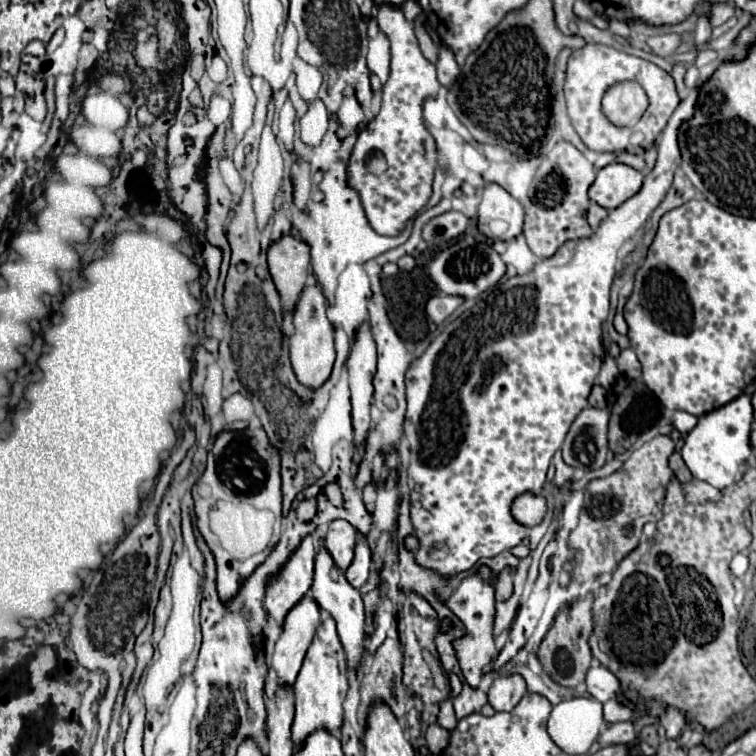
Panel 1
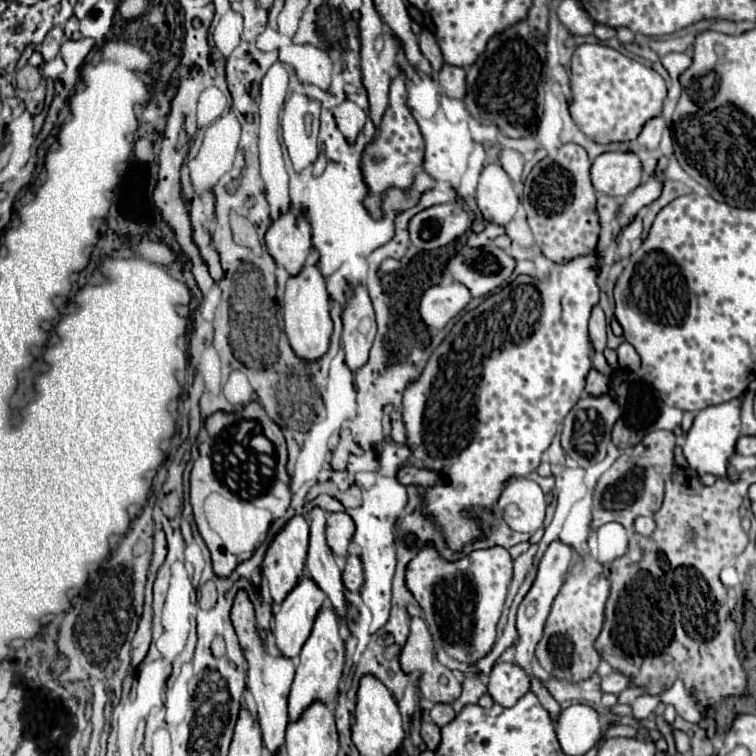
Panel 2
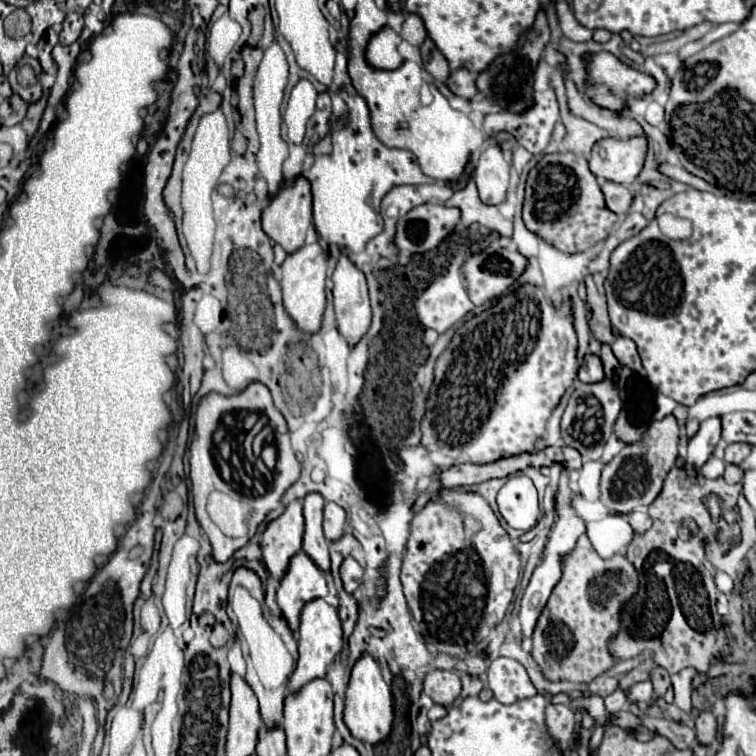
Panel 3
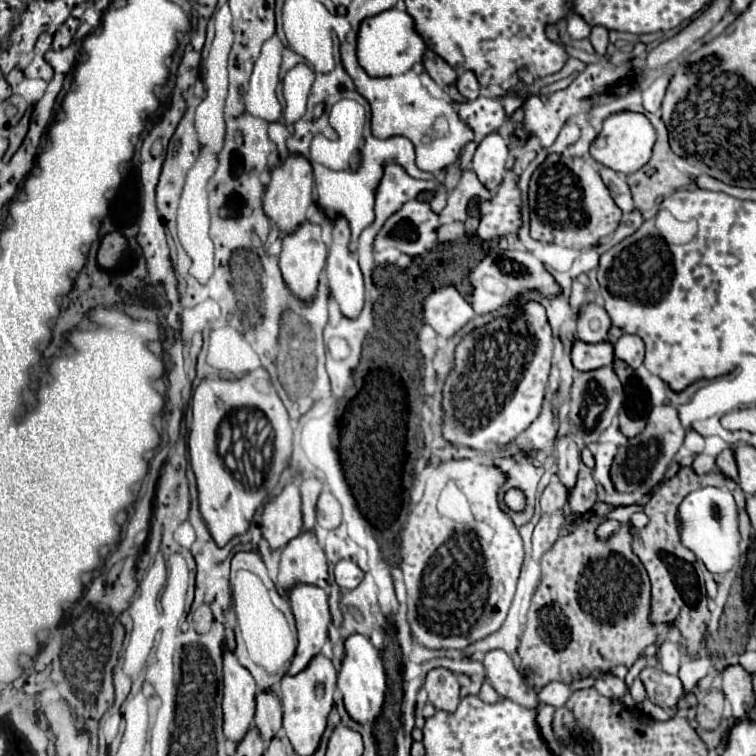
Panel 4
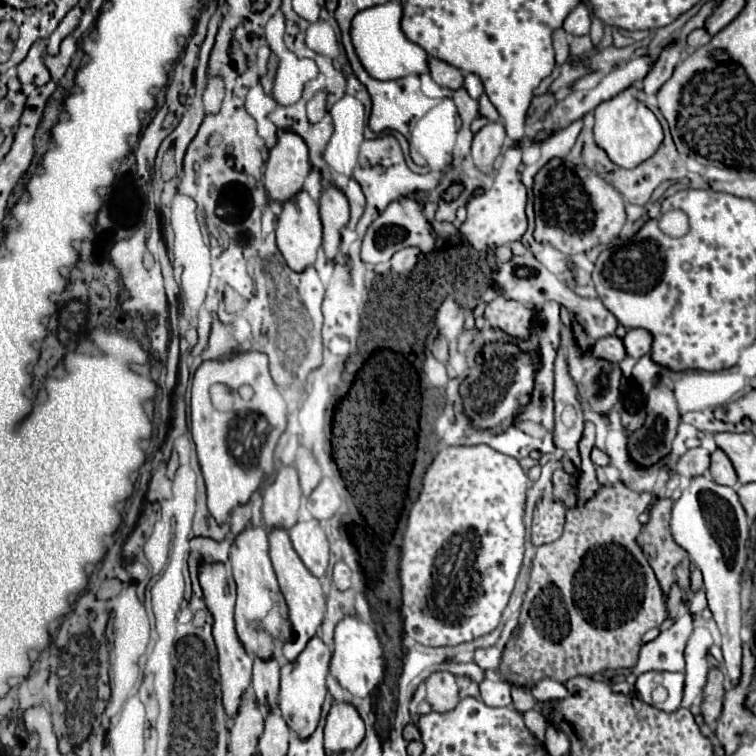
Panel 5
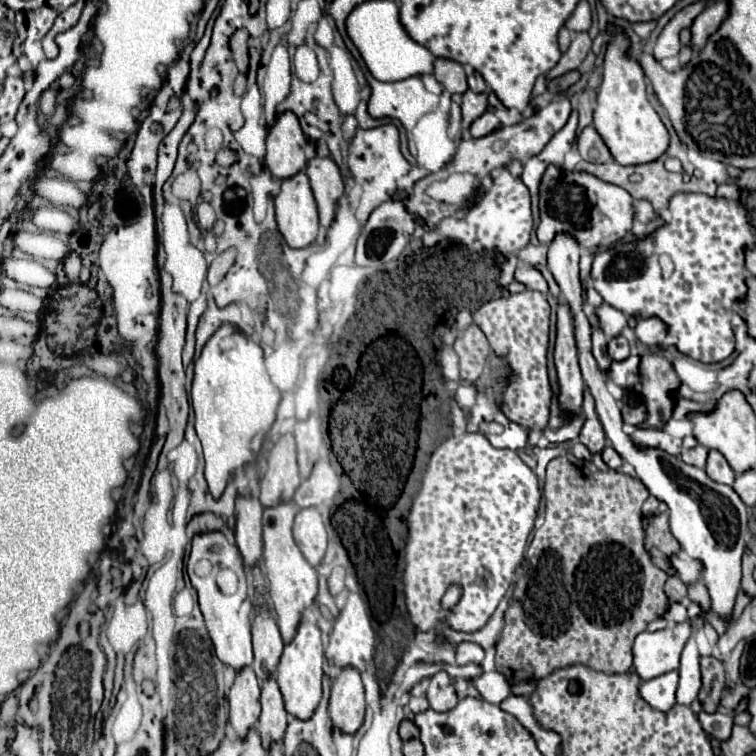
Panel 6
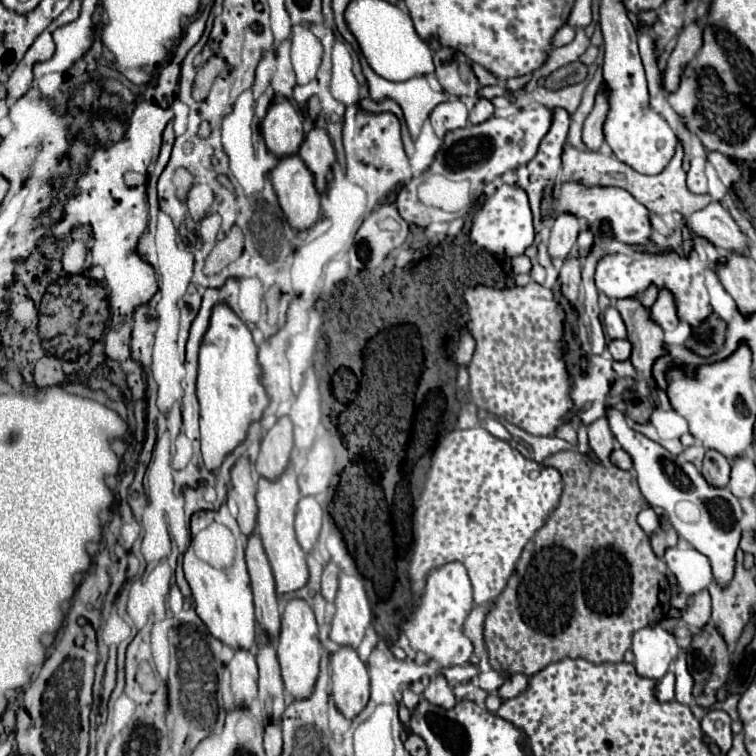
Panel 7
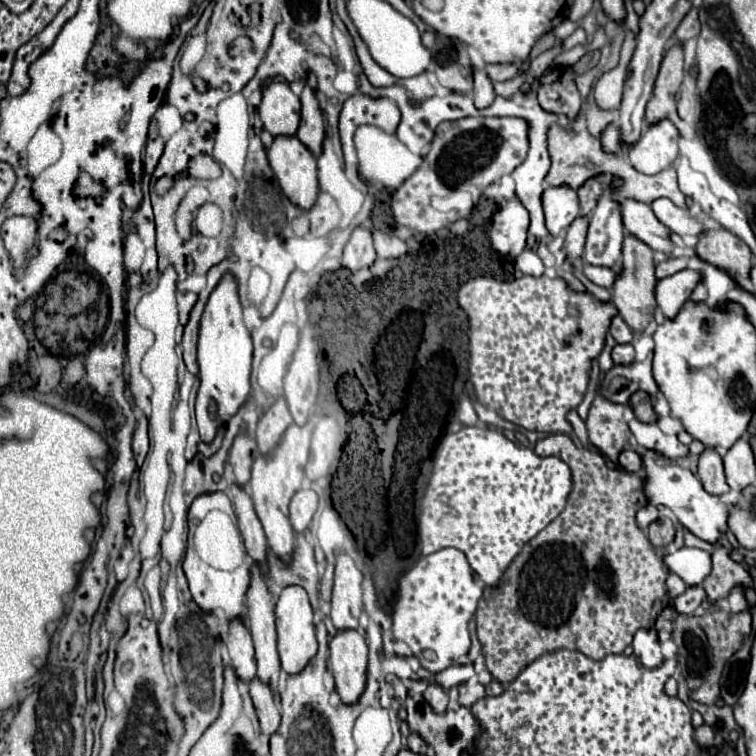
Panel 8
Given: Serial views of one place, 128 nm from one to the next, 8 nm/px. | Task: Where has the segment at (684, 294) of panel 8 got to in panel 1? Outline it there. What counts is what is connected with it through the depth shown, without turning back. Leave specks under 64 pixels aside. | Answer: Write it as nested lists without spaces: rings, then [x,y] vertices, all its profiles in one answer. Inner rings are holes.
[[[628,348],[628,350],[622,350],[622,354],[616,358],[616,364],[618,364],[618,370],[620,370],[624,376],[632,378],[632,380],[636,380],[636,378],[642,376],[640,362],[638,362],[634,350],[630,350],[630,348]]]

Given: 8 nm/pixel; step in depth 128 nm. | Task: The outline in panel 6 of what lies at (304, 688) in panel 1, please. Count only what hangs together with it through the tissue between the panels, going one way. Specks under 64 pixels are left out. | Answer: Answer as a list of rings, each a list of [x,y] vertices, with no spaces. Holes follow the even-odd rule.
[[[280,504],[276,508],[266,508],[264,518],[262,518],[262,524],[264,524],[262,564],[264,564],[264,574],[266,574],[268,590],[270,590],[270,604],[278,618],[278,628],[280,628],[284,644],[290,644],[294,640],[296,628],[300,626],[300,620],[304,618],[302,614],[308,608],[312,608],[312,604],[318,596],[318,574],[304,560],[302,552],[298,550],[298,546],[292,538],[294,514],[296,514],[294,504]]]

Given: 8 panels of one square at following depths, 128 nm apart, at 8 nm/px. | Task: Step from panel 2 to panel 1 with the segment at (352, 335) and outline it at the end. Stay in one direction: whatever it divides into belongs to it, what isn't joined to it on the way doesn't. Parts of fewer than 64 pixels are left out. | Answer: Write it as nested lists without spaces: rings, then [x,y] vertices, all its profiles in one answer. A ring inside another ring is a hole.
[[[364,324],[350,350],[350,358],[346,362],[350,374],[350,392],[352,392],[352,428],[354,428],[354,444],[360,448],[366,440],[366,432],[370,432],[372,418],[372,376],[376,374],[376,346],[370,334],[368,324]]]

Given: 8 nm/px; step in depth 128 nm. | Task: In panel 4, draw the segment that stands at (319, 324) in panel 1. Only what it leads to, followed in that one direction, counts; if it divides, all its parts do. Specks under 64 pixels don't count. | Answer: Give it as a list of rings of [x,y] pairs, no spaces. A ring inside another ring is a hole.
[[[304,222],[294,234],[282,236],[282,254],[280,254],[280,270],[282,270],[282,278],[286,282],[286,286],[290,288],[290,292],[300,298],[302,304],[312,304],[314,294],[318,290],[318,280],[320,280],[320,272],[326,266],[326,256],[328,250],[320,238],[320,226],[318,224],[310,224]]]

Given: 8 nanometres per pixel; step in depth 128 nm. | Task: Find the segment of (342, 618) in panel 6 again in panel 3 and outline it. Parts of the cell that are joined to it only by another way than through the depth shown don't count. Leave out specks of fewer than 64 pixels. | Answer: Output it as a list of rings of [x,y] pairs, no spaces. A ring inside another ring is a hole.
[[[364,654],[356,666],[352,668],[350,684],[346,690],[346,710],[344,710],[344,724],[352,732],[354,738],[366,742],[366,744],[378,744],[384,742],[392,732],[394,722],[394,700],[392,690],[382,678],[382,670],[374,658]]]

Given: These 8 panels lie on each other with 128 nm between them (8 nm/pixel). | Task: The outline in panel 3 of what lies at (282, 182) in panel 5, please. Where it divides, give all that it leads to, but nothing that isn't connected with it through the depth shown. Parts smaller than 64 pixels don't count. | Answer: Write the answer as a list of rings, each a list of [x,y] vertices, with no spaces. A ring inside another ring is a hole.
[[[298,178],[296,182],[286,182],[280,188],[280,192],[270,200],[268,208],[262,212],[262,230],[274,244],[282,246],[286,254],[292,254],[304,246],[310,224],[312,224],[312,196],[310,184],[304,178]]]

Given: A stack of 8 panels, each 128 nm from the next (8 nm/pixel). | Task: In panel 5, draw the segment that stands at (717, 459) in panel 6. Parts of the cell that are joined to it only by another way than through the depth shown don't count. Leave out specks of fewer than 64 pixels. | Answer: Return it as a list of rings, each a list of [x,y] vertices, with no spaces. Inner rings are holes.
[[[716,450],[716,452],[712,454],[710,474],[712,474],[712,478],[714,478],[718,484],[724,484],[724,486],[734,486],[734,484],[738,482],[736,470],[734,470],[730,458],[728,458],[722,450]]]

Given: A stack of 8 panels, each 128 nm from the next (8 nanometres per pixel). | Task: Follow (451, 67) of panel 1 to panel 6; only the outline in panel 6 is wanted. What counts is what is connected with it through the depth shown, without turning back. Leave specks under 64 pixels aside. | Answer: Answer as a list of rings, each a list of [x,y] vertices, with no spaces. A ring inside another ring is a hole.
[[[472,72],[472,74],[468,76],[468,88],[470,88],[472,92],[476,92],[476,94],[488,92],[488,86],[486,86],[484,78],[482,78],[478,72]]]

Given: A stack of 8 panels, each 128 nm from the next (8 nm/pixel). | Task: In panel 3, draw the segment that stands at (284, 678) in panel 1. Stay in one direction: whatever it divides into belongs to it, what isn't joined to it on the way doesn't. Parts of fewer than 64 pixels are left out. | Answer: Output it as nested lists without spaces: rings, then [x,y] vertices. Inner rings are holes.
[[[298,552],[290,560],[290,568],[286,576],[280,582],[278,588],[278,608],[288,620],[288,628],[292,628],[292,634],[296,636],[300,628],[300,612],[308,600],[324,598],[328,594],[324,572],[304,554]]]

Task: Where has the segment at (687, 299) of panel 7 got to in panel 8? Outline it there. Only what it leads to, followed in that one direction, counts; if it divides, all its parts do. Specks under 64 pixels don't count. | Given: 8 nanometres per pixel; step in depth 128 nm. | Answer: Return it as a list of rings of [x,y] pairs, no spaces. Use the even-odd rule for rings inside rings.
[[[584,266],[582,272],[590,282],[602,288],[612,288],[616,278],[620,276],[620,268],[604,268],[604,266]]]

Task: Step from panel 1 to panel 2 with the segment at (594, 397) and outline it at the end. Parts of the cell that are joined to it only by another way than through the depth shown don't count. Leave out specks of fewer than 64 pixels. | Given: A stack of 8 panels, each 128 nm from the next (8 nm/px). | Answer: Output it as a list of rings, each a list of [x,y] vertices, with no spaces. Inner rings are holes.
[[[590,370],[590,374],[586,376],[586,394],[588,396],[604,396],[608,392],[608,380],[598,372],[598,370]]]

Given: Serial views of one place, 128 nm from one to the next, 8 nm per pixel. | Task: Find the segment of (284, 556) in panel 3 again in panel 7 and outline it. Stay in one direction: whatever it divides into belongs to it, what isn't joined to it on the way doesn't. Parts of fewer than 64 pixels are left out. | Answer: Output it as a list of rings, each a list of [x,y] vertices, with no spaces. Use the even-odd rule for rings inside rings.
[[[280,418],[272,430],[266,432],[266,438],[260,444],[260,454],[256,460],[258,476],[266,480],[278,480],[290,464],[294,450],[292,422],[288,418]]]

